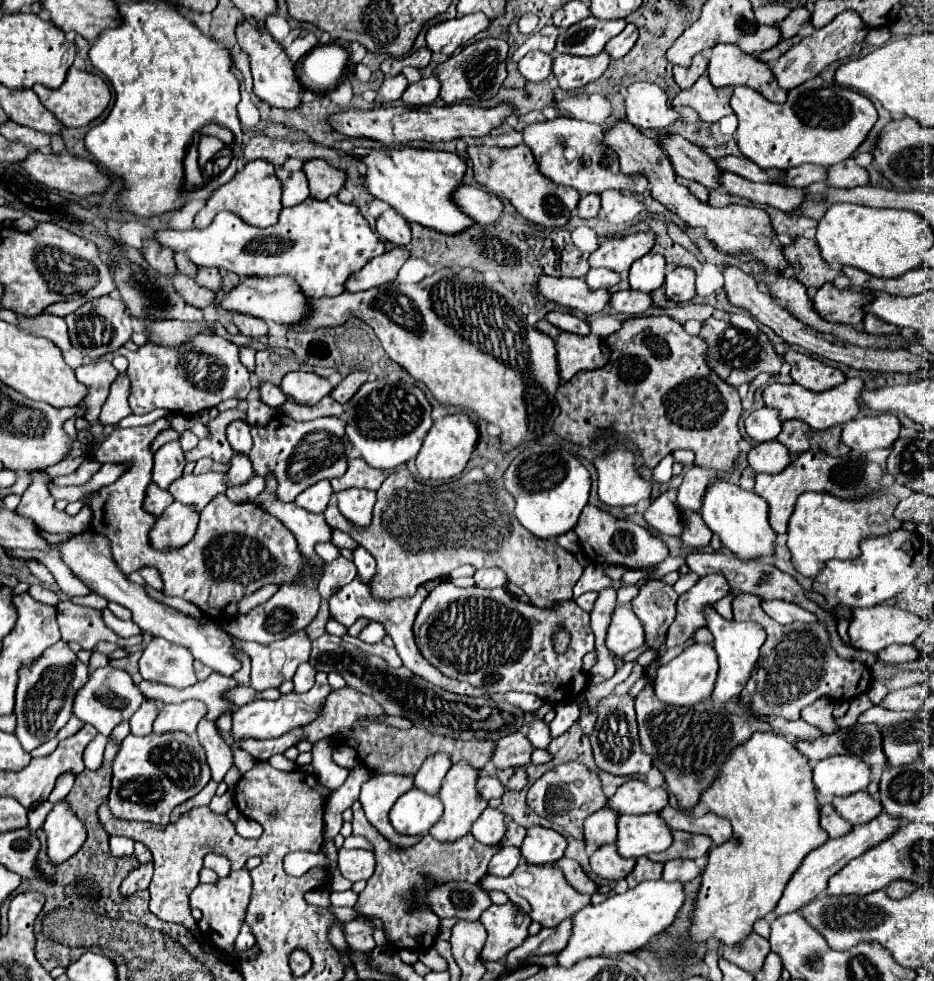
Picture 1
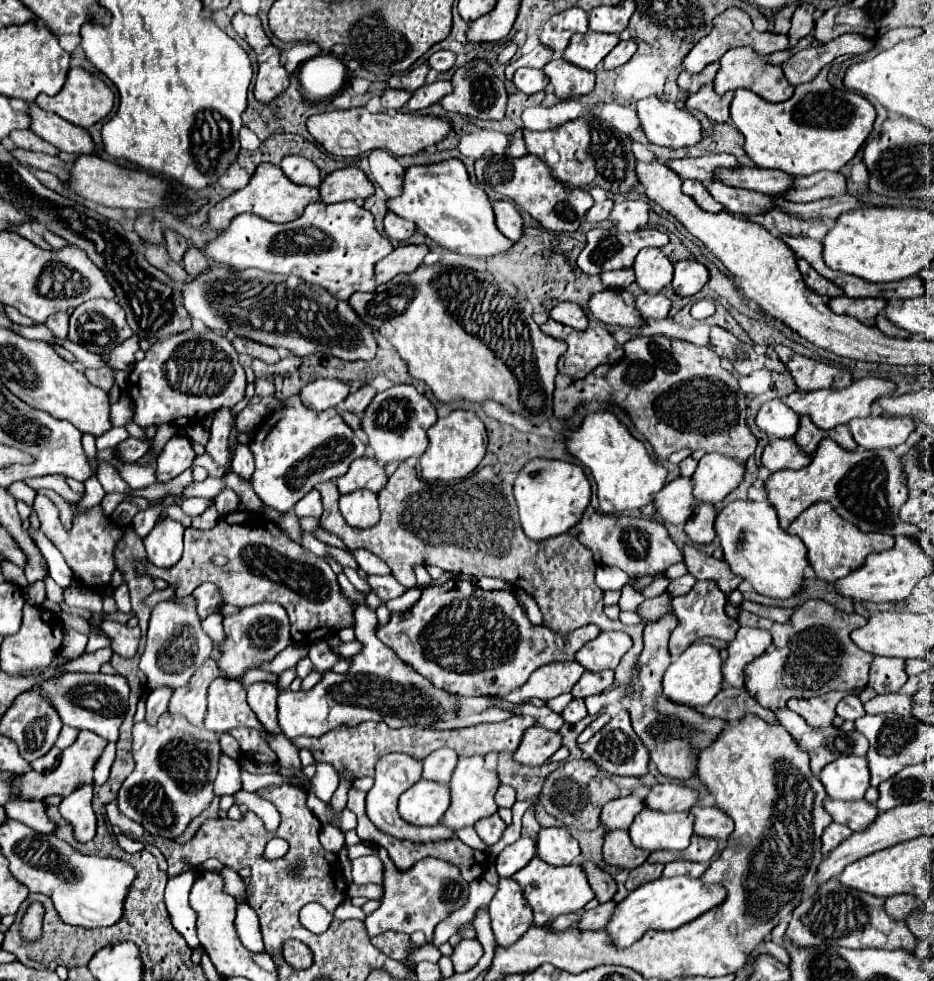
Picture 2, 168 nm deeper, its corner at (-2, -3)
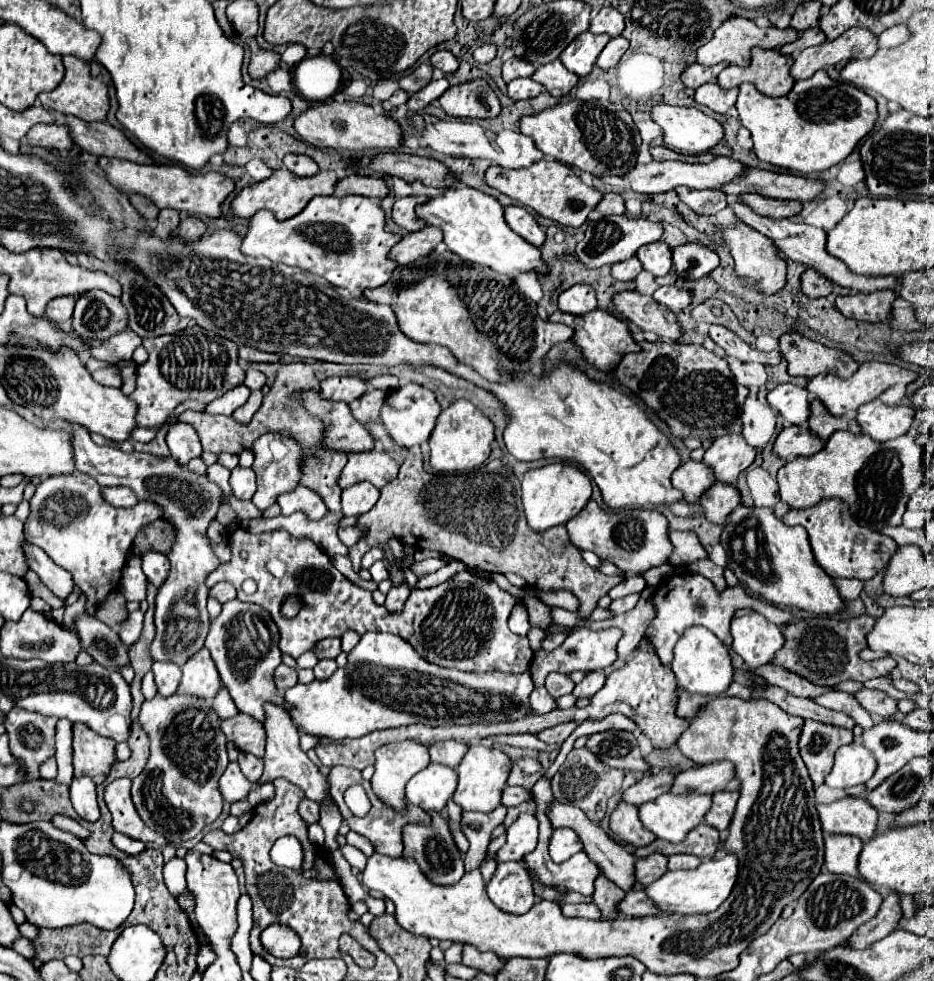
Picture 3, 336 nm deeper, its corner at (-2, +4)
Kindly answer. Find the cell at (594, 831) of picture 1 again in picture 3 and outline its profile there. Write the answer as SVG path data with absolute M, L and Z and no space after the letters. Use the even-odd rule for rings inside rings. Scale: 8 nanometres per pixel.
M661 770L657 776L645 776L643 780L635 782L633 786L629 786L623 796L621 796L621 802L625 804L645 804L645 802L651 802L655 800L657 796L665 794L669 788L671 788L671 782L673 782L673 770Z

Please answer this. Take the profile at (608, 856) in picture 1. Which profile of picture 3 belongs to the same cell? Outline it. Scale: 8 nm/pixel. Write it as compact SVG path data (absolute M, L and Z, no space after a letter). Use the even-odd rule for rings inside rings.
M621 802L613 810L609 828L619 836L621 842L631 844L633 848L643 848L655 840L655 836L641 826L637 816L637 806L631 806L631 804Z

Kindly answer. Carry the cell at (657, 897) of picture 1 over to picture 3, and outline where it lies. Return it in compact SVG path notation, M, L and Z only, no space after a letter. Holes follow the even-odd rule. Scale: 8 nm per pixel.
M727 854L719 860L703 862L699 868L693 870L665 872L659 880L645 886L645 894L651 898L655 908L659 908L663 914L693 916L701 912L717 910L729 898L735 880L737 880L737 858L733 854Z

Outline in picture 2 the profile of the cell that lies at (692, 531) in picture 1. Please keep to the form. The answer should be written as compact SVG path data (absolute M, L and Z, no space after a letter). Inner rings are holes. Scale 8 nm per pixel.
M699 503L691 515L691 519L685 523L685 533L693 543L711 543L715 539L715 523L717 507L713 503Z

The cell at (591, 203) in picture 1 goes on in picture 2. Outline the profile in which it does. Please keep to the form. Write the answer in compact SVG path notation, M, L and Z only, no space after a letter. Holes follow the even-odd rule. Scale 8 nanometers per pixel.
M607 199L607 201L603 201L603 203L595 203L595 205L589 209L589 213L585 215L585 219L591 221L591 223L605 221L605 219L609 217L609 213L611 213L611 207L613 207L613 201L611 201L611 199Z

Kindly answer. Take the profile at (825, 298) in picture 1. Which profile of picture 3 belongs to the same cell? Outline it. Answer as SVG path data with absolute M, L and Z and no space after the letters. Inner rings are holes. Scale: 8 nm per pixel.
M879 290L871 294L849 294L839 296L835 300L835 306L839 312L853 320L865 320L865 322L883 322L889 320L891 302L895 300L893 290Z

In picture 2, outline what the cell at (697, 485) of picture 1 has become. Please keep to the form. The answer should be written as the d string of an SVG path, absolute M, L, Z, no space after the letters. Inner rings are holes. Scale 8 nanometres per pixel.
M707 453L693 475L697 501L721 503L733 489L739 487L745 475L745 463L721 453Z

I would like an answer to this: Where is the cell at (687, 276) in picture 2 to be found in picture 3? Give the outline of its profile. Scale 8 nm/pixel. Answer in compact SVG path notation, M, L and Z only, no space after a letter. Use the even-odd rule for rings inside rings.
M685 244L673 250L675 274L685 280L699 280L709 276L717 266L719 256L701 244Z

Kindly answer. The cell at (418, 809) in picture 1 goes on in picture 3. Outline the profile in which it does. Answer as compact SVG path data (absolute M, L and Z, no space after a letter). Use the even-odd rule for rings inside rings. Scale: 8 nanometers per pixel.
M429 764L417 772L405 786L405 798L427 810L441 812L457 788L457 774L441 764Z

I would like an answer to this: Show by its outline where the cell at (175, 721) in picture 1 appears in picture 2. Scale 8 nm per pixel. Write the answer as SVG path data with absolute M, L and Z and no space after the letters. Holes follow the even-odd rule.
M207 659L193 673L193 677L189 679L189 683L185 687L175 689L173 699L169 703L169 711L185 715L189 719L189 723L201 727L205 711L207 711L207 687L211 685L213 679L219 677L219 673L221 671L217 669L217 661Z

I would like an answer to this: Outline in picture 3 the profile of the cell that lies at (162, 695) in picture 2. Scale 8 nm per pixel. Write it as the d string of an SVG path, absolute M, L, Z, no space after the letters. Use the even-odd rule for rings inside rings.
M155 662L153 664L157 694L161 696L173 696L177 692L179 680L181 680L181 668L173 662Z

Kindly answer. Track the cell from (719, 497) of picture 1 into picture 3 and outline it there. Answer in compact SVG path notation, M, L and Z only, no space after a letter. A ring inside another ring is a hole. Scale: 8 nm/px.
M739 504L735 512L729 514L729 524L725 524L721 534L721 546L725 548L729 568L735 572L739 582L751 592L761 594L763 600L775 606L797 606L827 616L843 608L843 600L833 580L815 562L805 528L783 524L783 520L775 516L773 508Z

